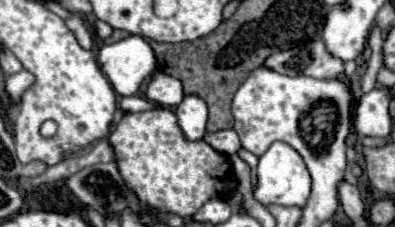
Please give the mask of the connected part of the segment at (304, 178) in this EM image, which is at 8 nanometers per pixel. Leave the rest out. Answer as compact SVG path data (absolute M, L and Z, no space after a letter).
M281 141L273 143L261 157L257 165L257 189L253 191L255 199L259 203L267 205L283 205L283 207L299 207L303 209L311 193L311 177L301 161L301 155L291 147Z

